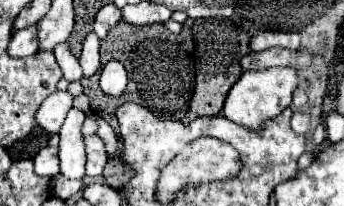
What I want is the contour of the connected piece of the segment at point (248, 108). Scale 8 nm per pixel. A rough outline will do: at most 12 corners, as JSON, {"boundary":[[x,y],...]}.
{"boundary":[[292,67],[244,71],[222,111],[260,131],[290,107]]}

